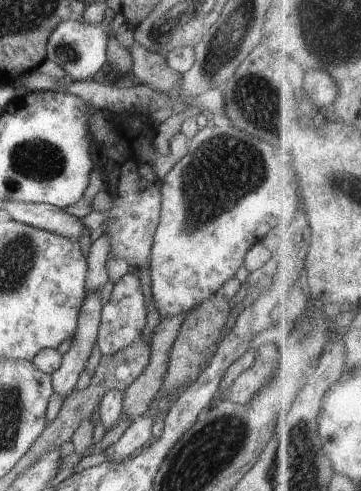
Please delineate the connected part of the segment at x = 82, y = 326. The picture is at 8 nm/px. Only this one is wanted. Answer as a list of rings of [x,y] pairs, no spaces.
[[[101,288],[86,292],[79,313],[78,327],[71,339],[71,348],[62,355],[61,367],[50,375],[54,393],[64,399],[73,393],[79,375],[86,369],[87,361],[97,343],[103,309],[101,299]]]

